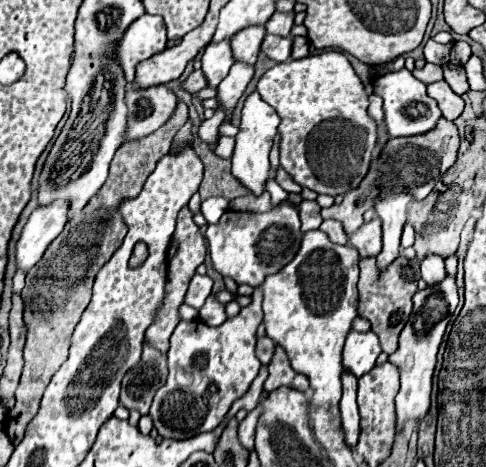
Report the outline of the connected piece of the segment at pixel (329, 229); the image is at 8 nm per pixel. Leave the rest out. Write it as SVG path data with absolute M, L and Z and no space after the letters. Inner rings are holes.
M324 220L320 230L326 232L328 238L332 242L336 242L336 244L346 244L348 242L348 234L344 232L344 226L340 222L336 222L336 220Z

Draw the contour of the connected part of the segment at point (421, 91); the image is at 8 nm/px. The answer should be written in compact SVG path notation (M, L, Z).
M406 68L396 70L396 72L386 72L380 74L372 80L374 94L378 94L384 100L384 116L386 116L386 126L390 136L412 136L412 134L422 134L428 132L436 126L440 114L438 104L426 94L426 84L414 78L414 74Z

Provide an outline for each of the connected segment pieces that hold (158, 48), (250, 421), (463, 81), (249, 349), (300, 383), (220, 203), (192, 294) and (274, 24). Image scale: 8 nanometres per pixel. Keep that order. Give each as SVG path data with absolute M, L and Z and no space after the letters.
M144 14L128 26L128 30L122 34L118 42L114 42L112 58L124 70L124 78L132 82L136 64L162 52L164 48L168 48L166 44L168 44L168 38L166 38L162 18Z
M254 408L252 412L248 412L248 416L240 422L240 428L238 428L240 444L242 444L244 448L248 448L248 450L254 450L254 430L256 430L258 414L261 414L260 408Z
M446 63L442 66L445 81L459 96L469 90L469 84L463 66Z
M256 288L252 302L238 316L220 326L208 326L202 320L180 322L170 338L168 380L158 388L150 416L162 438L190 438L200 432L212 432L228 412L234 400L242 398L260 370L254 354L256 326L262 322L262 292Z
M276 346L272 362L268 364L268 378L264 382L264 390L272 392L280 386L290 386L290 388L304 392L304 390L308 390L308 378L304 374L296 372L294 368L290 368L290 362L288 362L284 348Z
M214 196L202 202L202 214L208 220L208 224L214 224L220 220L220 216L226 212L228 208L228 200L222 196Z
M194 274L190 284L188 284L188 292L186 292L186 304L190 304L192 308L200 310L206 302L206 298L212 294L212 280L210 276L200 276Z
M276 12L272 16L272 20L268 20L266 24L266 32L268 34L276 34L276 36L290 36L290 30L294 26L294 14L280 14Z

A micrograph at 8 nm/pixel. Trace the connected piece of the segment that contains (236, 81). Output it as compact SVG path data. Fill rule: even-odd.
M232 64L230 68L230 74L220 82L218 86L218 94L216 94L216 100L220 104L220 108L212 108L212 110L206 110L206 118L212 118L214 112L218 110L234 110L238 98L242 96L242 92L246 90L250 78L254 76L254 68L252 66L246 66L246 64Z

